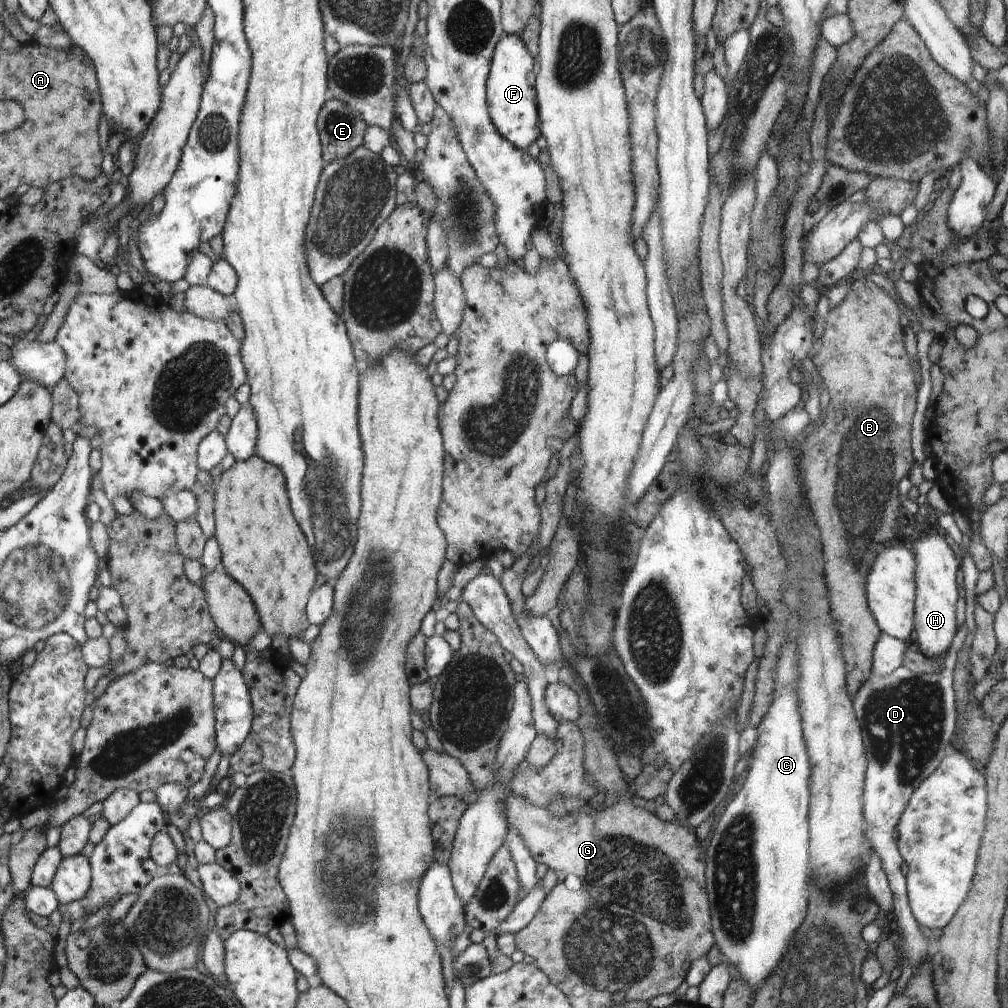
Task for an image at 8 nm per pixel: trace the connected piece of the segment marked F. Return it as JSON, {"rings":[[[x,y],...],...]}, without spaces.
{"rings":[[[508,35],[495,46],[486,83],[487,109],[499,133],[516,148],[528,149],[541,135],[539,107],[535,88],[536,64],[534,55],[524,44],[522,37]]]}

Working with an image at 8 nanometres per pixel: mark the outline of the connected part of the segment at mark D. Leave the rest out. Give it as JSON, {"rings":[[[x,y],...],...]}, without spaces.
{"rings":[[[965,621],[960,628],[952,638],[939,673],[915,673],[906,665],[900,665],[892,674],[884,676],[871,670],[851,698],[868,759],[863,792],[865,836],[886,873],[893,896],[892,926],[896,935],[902,938],[903,957],[908,960],[914,975],[929,960],[932,952],[928,939],[910,910],[907,882],[900,869],[904,861],[897,847],[894,830],[912,793],[938,768],[952,747],[957,728],[953,672],[958,662],[958,652],[969,633]]]}

